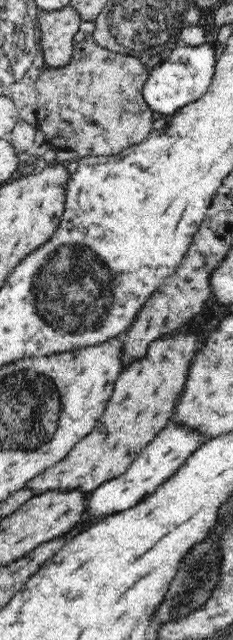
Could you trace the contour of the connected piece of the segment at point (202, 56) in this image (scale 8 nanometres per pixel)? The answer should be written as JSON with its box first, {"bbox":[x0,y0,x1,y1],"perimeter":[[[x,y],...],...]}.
{"bbox":[143,42,215,117],"perimeter":[[[208,42],[200,46],[176,48],[172,56],[152,68],[143,86],[143,97],[153,112],[171,117],[184,106],[196,102],[206,94],[215,74],[214,47]]]}

